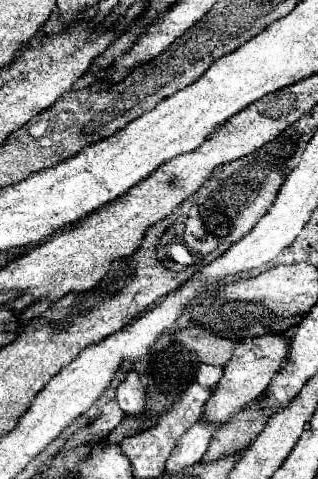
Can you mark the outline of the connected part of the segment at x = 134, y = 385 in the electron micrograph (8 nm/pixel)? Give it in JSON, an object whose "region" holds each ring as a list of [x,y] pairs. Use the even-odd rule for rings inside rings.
{"region":[[[130,370],[126,374],[126,378],[120,382],[120,386],[116,388],[116,400],[118,400],[120,408],[124,410],[124,414],[128,414],[128,416],[136,416],[144,410],[146,392],[144,392],[144,386],[142,386],[136,370]]]}

